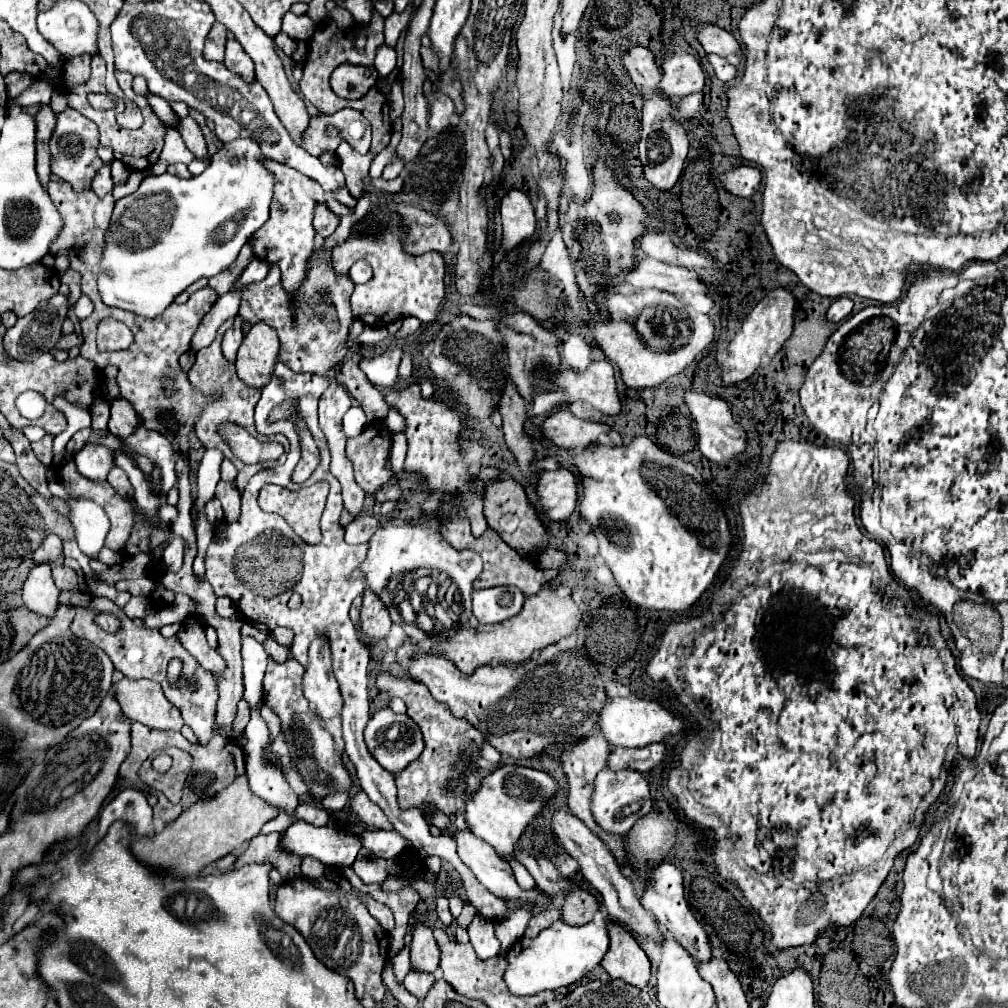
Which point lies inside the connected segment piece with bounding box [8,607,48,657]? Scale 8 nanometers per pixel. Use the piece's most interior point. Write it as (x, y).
(25, 623)

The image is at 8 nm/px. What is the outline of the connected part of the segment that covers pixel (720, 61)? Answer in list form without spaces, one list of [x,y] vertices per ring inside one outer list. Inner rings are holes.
[[[708,55],[708,61],[710,61],[710,65],[714,67],[714,75],[716,75],[720,81],[730,83],[730,81],[736,77],[736,67],[734,67],[728,59],[724,59],[724,57],[720,57],[720,55]]]

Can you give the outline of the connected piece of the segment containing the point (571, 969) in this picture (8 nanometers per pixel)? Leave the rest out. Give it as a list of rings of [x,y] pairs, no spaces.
[[[562,919],[554,921],[548,929],[544,929],[536,939],[522,937],[512,951],[508,953],[508,969],[504,973],[506,985],[512,995],[534,995],[538,991],[550,989],[556,991],[560,987],[570,987],[580,981],[588,971],[600,965],[604,955],[608,953],[610,937],[606,923],[590,921],[582,927],[572,927]]]

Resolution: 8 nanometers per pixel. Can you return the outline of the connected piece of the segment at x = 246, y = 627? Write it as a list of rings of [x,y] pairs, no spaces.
[[[244,620],[240,635],[242,639],[246,639],[246,637],[254,637],[258,643],[264,643],[268,637],[270,637],[270,633],[268,633],[268,627],[264,625],[264,623],[251,622],[248,620]]]

